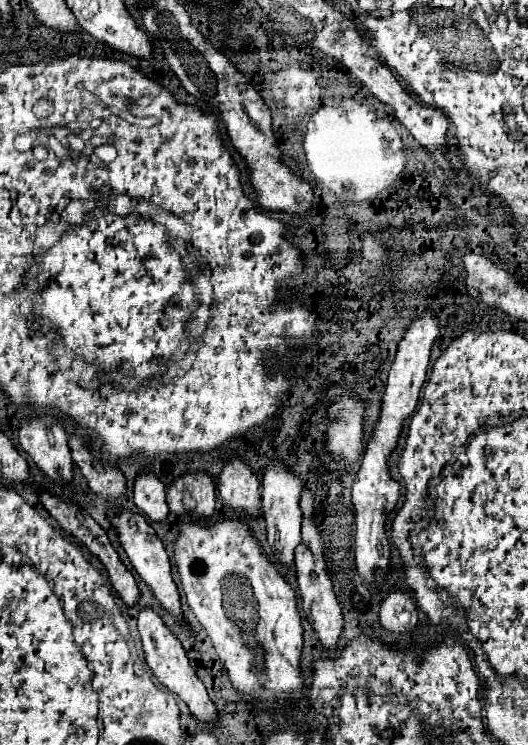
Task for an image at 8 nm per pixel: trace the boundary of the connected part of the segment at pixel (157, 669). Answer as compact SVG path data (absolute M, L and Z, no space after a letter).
M150 607L140 609L138 613L138 633L142 639L142 647L144 647L144 657L146 663L150 667L150 671L154 673L154 677L168 687L172 693L180 695L182 701L188 705L188 709L192 711L192 715L202 721L202 723L214 723L218 719L218 711L214 707L214 703L210 701L204 683L196 677L196 671L192 669L188 655L182 647L182 643L178 641L178 637L166 627L166 623L162 621L162 617L158 613L154 613Z

